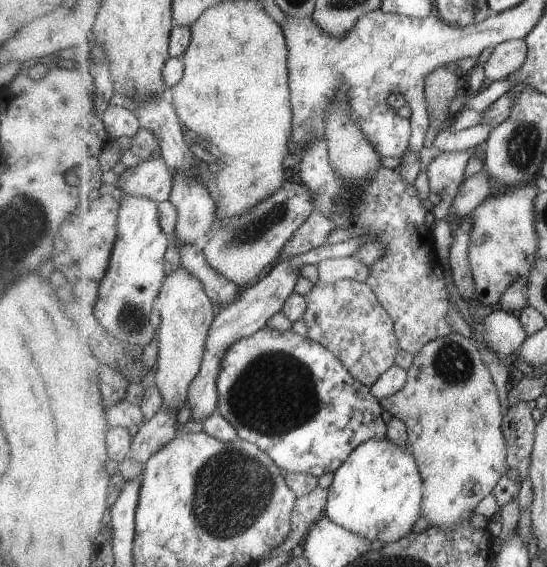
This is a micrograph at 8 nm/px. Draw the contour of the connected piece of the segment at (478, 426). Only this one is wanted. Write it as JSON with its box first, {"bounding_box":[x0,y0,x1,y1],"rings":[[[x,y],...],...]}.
{"bounding_box":[381,332,507,528],"rings":[[[452,332],[450,335],[436,338],[428,345],[424,346],[413,359],[413,364],[408,370],[409,376],[407,384],[398,393],[391,395],[388,399],[381,402],[383,408],[394,418],[400,418],[407,425],[409,433],[409,447],[416,458],[421,476],[423,477],[424,499],[423,515],[429,520],[430,525],[440,526],[441,528],[453,528],[462,520],[470,518],[471,511],[486,497],[492,494],[492,490],[498,485],[501,475],[506,471],[507,464],[507,441],[503,434],[504,427],[504,401],[498,399],[498,389],[496,383],[484,363],[483,355],[480,353],[479,345],[474,339],[461,335],[458,332]]]}

